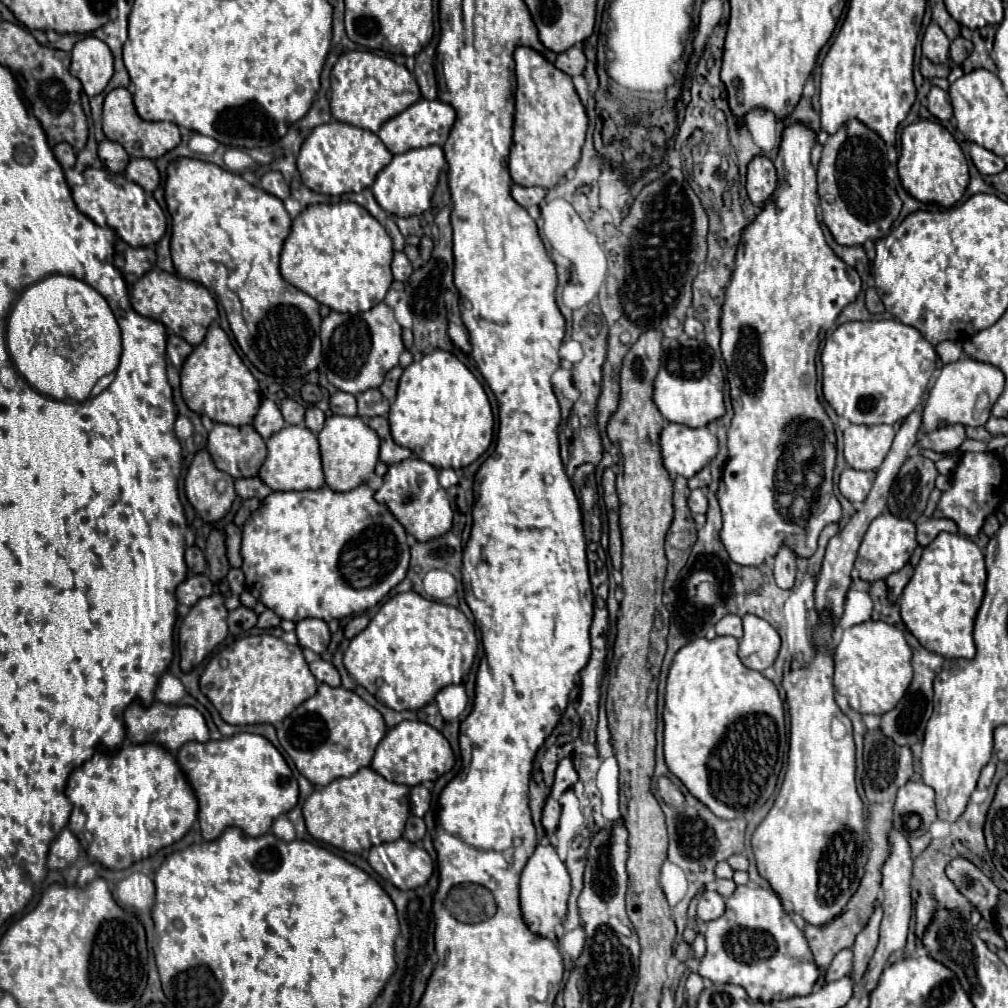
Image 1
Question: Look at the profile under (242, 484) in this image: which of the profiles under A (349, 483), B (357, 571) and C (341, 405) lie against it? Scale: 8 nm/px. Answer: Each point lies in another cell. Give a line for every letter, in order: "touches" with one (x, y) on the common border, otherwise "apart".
A: apart
B: touches (265, 496)
C: apart

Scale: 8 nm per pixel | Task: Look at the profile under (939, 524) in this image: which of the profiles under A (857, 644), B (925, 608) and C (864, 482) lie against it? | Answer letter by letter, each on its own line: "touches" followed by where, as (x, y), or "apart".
A: apart
B: touches (938, 534)
C: apart

